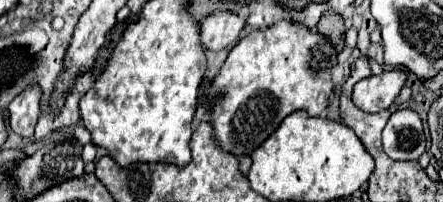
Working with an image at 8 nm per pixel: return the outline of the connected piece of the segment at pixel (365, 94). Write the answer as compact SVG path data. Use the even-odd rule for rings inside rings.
M387 70L379 76L369 76L353 86L351 100L363 112L379 112L391 106L399 90L405 86L405 74L401 70Z

